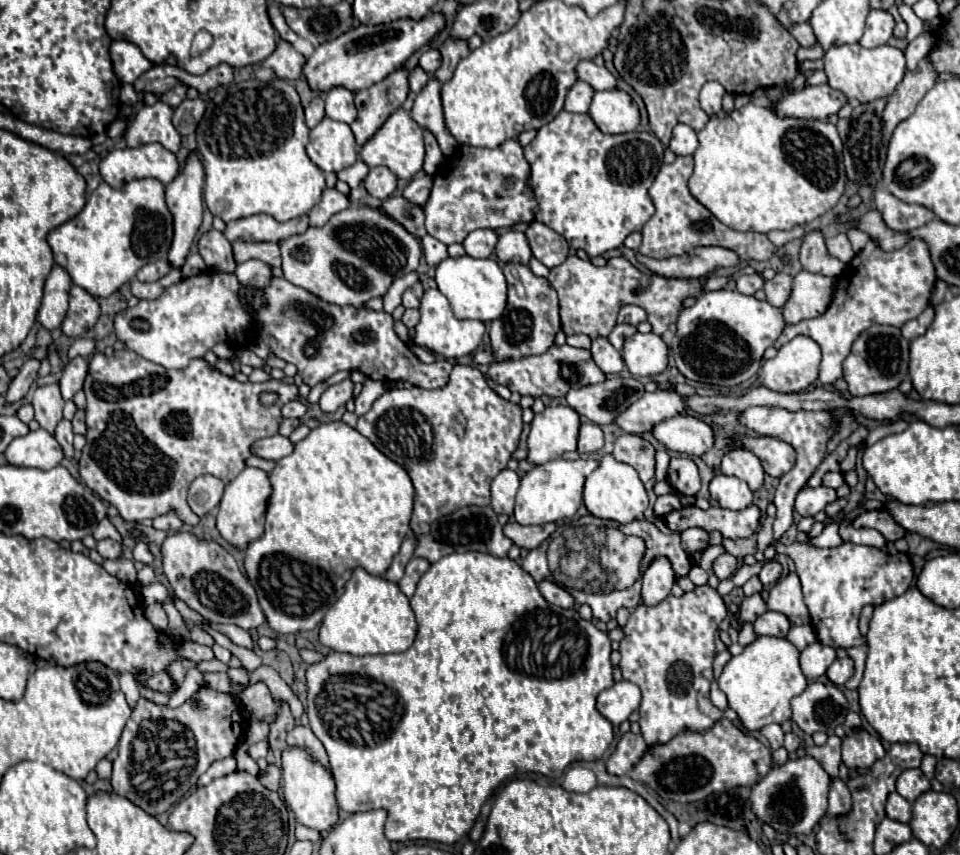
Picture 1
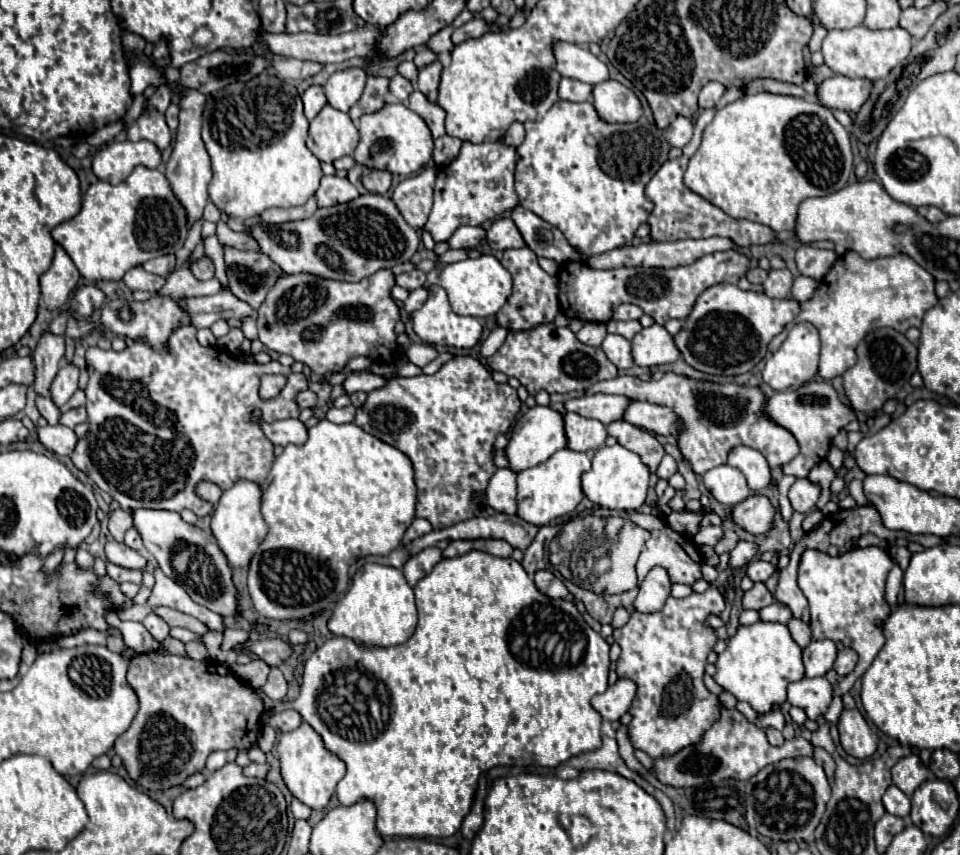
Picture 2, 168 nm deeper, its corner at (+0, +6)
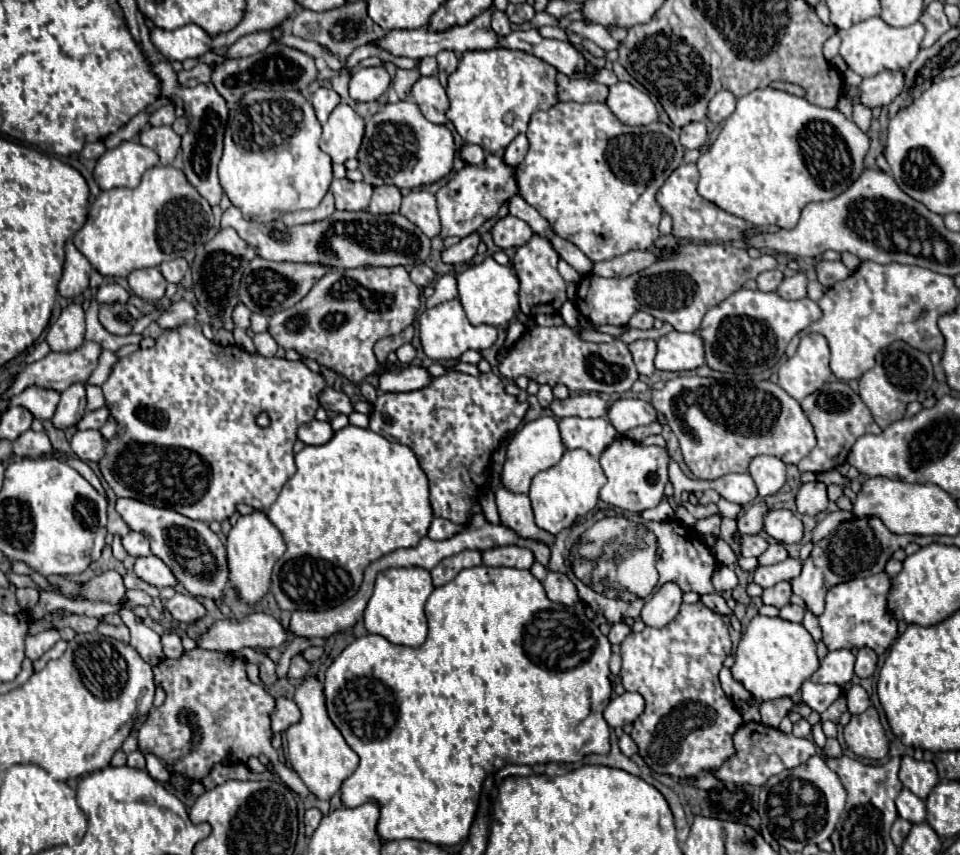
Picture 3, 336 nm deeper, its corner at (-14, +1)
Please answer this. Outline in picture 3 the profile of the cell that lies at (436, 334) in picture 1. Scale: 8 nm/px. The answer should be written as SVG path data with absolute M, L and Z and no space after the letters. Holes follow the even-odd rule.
M451 299L447 303L441 303L433 309L425 309L419 317L419 337L421 347L427 357L435 361L457 361L461 353L467 349L483 351L489 349L497 341L497 329L493 325L471 325L465 317L465 311L461 307L459 299Z

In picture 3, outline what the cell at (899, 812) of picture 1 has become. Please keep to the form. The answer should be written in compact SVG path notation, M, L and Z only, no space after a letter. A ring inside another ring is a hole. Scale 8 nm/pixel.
M903 789L895 799L899 817L907 819L909 823L923 823L925 821L925 801L913 795L911 791Z

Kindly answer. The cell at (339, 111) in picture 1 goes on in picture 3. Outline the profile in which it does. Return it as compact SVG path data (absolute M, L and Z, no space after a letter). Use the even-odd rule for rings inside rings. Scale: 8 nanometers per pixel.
M365 67L359 69L349 81L349 97L355 103L377 101L385 89L391 85L391 77L385 67Z

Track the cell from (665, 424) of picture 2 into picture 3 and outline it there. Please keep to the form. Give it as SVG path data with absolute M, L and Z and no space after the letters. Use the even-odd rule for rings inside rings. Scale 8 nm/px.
M635 397L633 399L617 399L609 407L607 417L619 433L659 421L659 413L653 409L653 405L643 399L635 399Z

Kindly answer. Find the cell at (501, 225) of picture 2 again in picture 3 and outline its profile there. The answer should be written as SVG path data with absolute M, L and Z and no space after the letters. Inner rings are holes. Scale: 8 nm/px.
M513 215L499 219L493 227L493 241L501 249L523 247L523 243L529 243L531 235L533 235L531 227Z

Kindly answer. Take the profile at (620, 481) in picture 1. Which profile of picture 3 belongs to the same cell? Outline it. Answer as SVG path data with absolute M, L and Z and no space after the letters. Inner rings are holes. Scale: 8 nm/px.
M619 437L601 453L599 463L607 477L607 483L601 487L599 495L607 505L631 513L641 513L645 509L659 505L659 501L663 499L663 487L669 481L667 479L669 453L663 447L655 447L655 445L643 447L639 443L633 443L627 437Z

